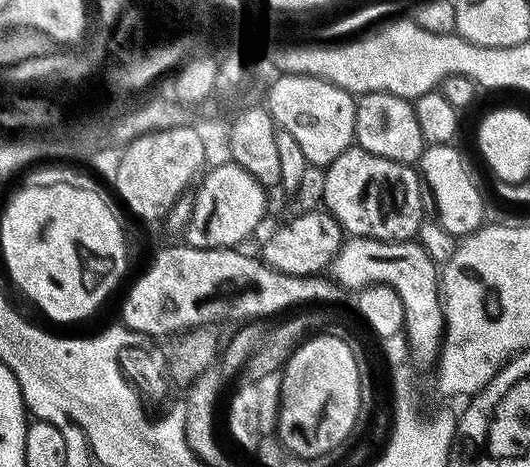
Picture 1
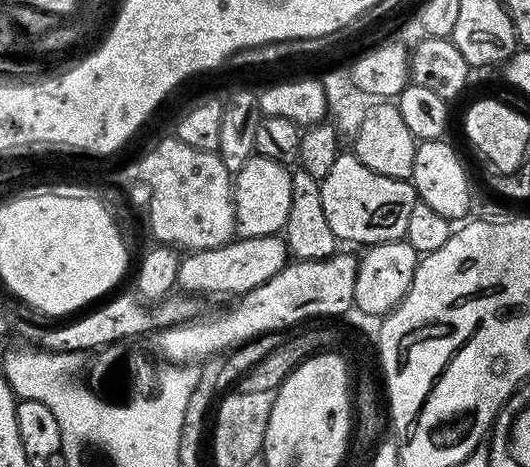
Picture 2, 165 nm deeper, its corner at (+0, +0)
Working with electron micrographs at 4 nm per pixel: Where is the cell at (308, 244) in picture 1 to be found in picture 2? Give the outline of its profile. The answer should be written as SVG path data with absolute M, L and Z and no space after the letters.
M283 235L233 238L217 248L188 252L178 266L176 283L188 294L239 298L245 292L262 286L262 282L274 278L274 274L278 274L278 270L282 270L289 262L290 253Z

